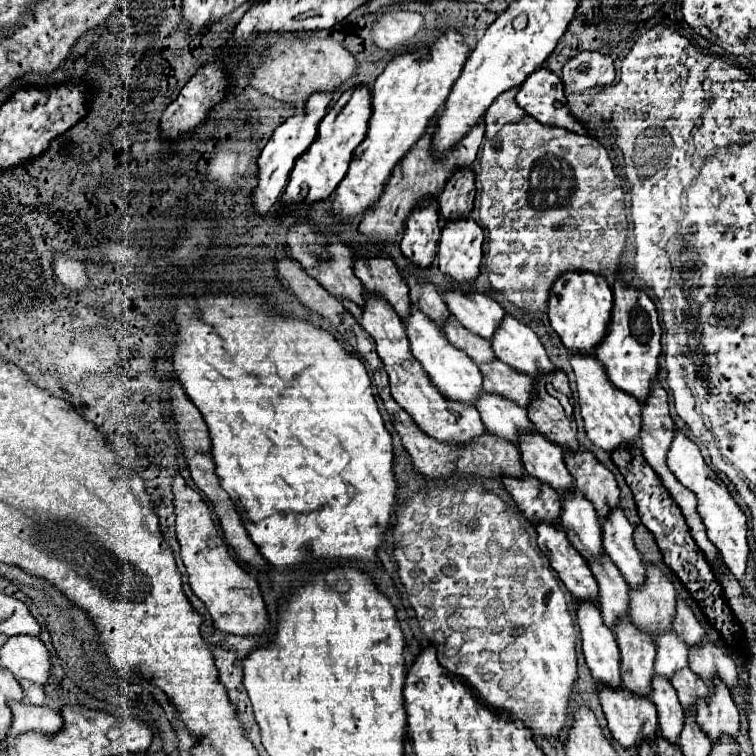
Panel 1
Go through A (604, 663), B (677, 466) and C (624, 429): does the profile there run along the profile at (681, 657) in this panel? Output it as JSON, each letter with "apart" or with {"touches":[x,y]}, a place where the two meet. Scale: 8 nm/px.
{"A":"apart","B":"apart","C":"apart"}

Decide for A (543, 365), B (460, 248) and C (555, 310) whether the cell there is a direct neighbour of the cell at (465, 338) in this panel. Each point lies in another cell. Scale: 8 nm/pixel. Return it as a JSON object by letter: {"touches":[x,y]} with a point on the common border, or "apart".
{"A":{"touches":[493,350]},"B":"apart","C":"apart"}

